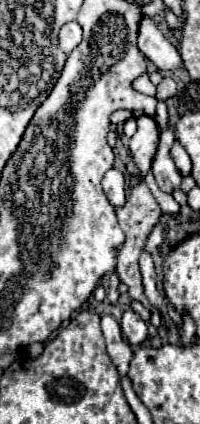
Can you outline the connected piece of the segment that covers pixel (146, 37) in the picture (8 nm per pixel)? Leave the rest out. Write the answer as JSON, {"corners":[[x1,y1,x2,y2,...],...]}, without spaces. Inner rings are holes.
{"corners":[[143,17,143,25,139,25,139,41,137,41,141,53,161,71,175,71,183,69,183,59,177,51,177,47,163,37,163,33,155,27,155,23,149,17]]}

